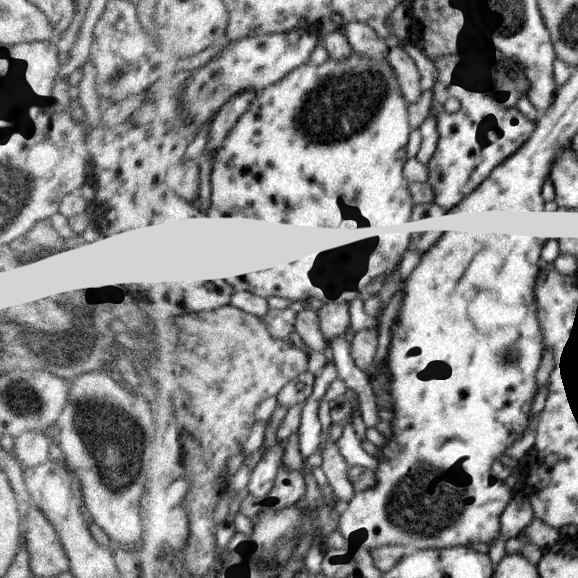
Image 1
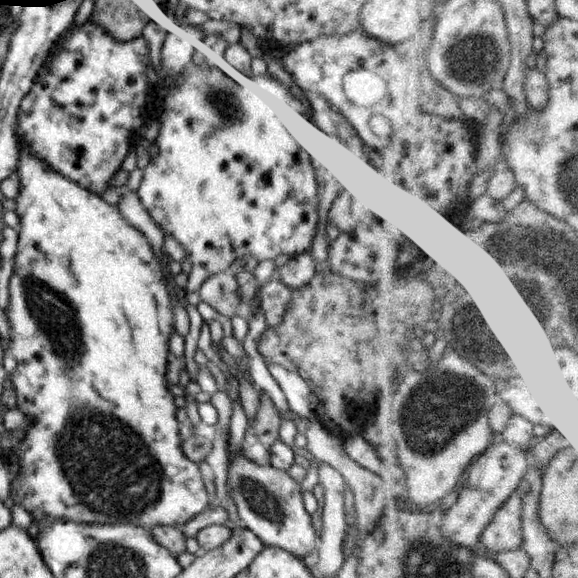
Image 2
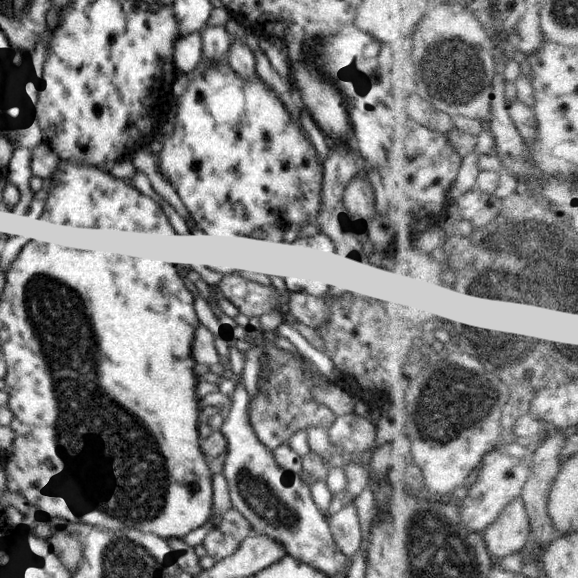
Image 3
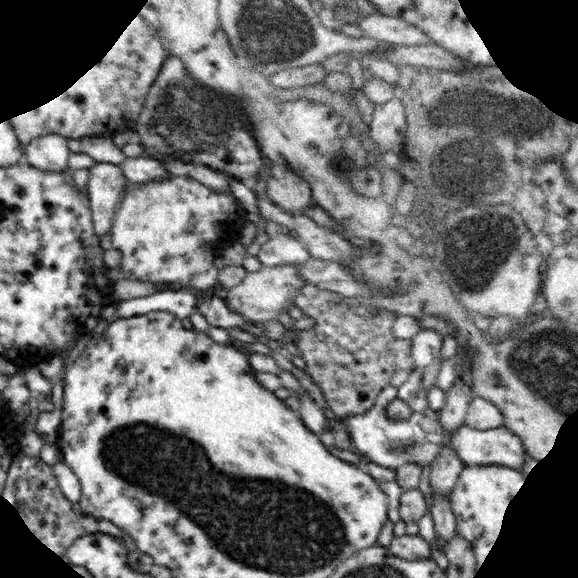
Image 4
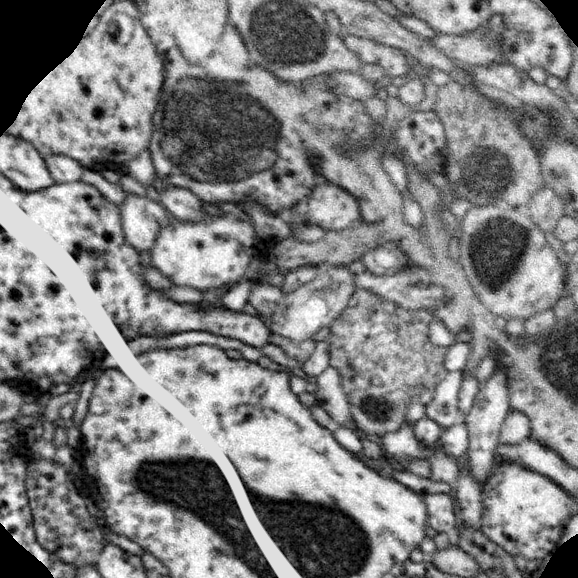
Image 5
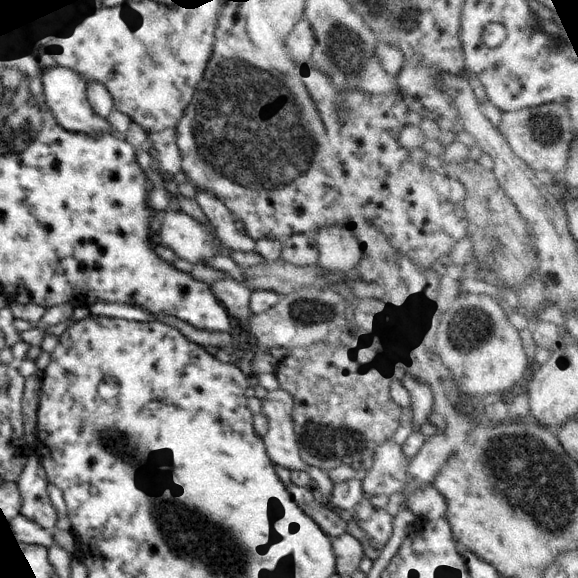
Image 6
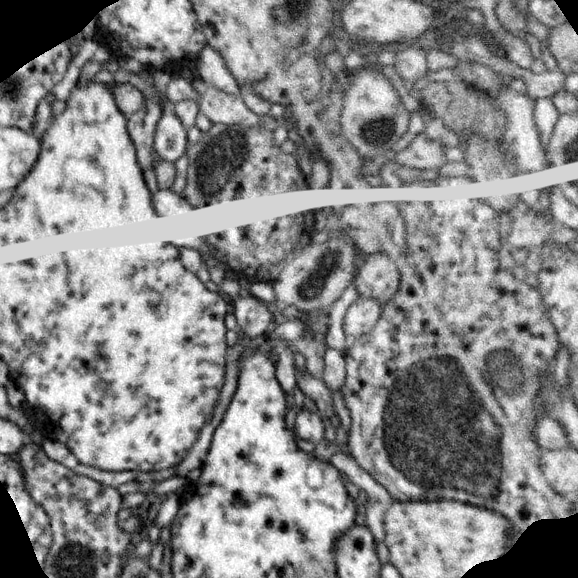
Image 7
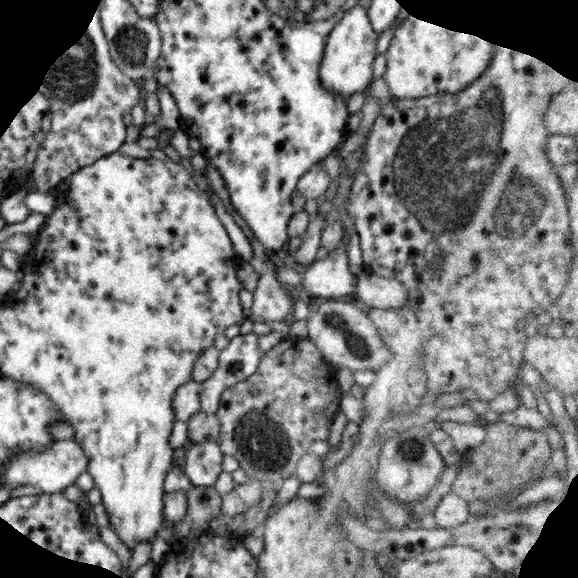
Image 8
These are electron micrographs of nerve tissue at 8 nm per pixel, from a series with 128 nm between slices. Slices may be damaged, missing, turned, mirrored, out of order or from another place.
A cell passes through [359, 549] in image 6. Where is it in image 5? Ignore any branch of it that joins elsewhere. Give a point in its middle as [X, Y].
[443, 511]

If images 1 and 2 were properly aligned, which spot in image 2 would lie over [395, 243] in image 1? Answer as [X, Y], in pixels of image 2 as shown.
[151, 213]

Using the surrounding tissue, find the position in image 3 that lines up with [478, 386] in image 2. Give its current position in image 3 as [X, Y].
[487, 386]

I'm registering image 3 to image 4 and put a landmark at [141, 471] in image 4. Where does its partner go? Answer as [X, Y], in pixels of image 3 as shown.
[50, 331]

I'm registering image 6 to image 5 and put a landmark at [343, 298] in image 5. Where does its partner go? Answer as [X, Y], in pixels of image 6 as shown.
[313, 327]

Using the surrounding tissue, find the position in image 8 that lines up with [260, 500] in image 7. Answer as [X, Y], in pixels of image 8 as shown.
[256, 110]

